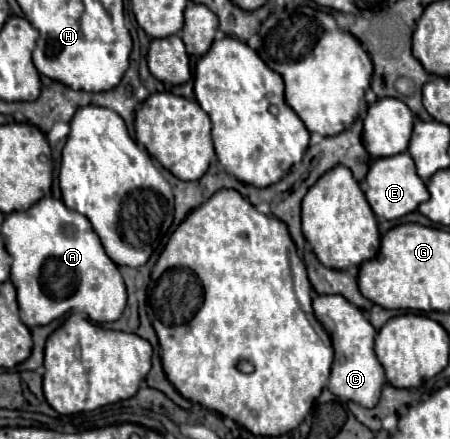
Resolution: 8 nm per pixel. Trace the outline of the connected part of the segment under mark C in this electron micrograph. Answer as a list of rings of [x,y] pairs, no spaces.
[[[341,294],[315,296],[313,310],[317,320],[323,324],[323,328],[331,336],[333,348],[335,348],[335,360],[329,376],[329,390],[341,400],[351,400],[363,408],[373,408],[385,384],[385,368],[381,366],[381,362],[375,358],[375,352],[373,352],[375,328],[365,318],[361,308],[345,300]]]

